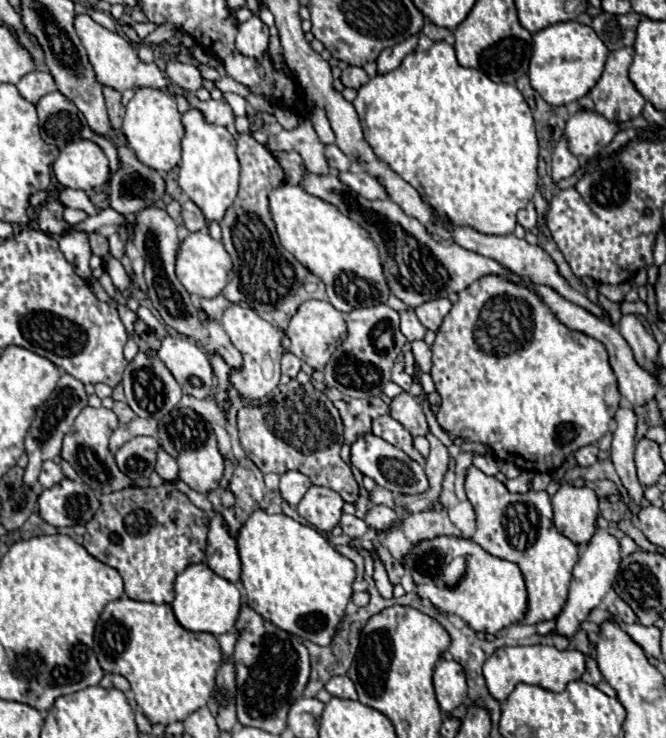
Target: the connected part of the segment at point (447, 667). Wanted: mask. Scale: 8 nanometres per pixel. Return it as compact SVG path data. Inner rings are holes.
M438 661L434 669L434 691L444 713L452 713L466 699L464 669L456 661Z

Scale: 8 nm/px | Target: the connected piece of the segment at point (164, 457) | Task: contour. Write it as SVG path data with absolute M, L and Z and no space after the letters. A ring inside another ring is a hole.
M162 447L158 449L158 457L156 457L156 473L158 473L164 481L172 481L172 479L178 477L176 459L172 459Z

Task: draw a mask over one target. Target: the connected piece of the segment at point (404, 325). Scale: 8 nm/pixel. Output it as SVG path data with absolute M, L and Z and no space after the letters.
M412 309L400 313L400 317L402 317L400 331L406 335L408 341L420 341L420 339L424 339L424 335L426 335L428 329L420 323L420 319L416 317L416 313Z

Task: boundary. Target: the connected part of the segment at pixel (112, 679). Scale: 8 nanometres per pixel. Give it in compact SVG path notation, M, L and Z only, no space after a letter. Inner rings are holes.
M110 673L104 675L104 679L100 681L100 685L102 685L102 687L116 687L116 689L120 689L120 691L124 691L124 693L130 689L128 681L126 681L122 675L110 675Z

